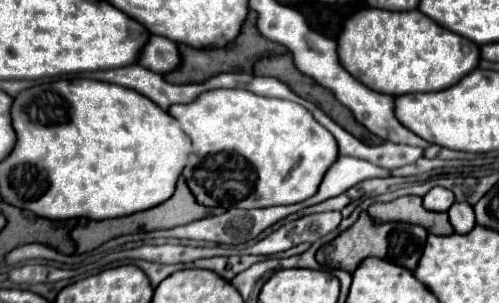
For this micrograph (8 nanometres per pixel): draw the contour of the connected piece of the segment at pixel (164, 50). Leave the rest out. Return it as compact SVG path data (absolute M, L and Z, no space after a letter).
M153 35L147 41L147 47L143 47L143 55L139 57L139 63L143 67L149 67L149 71L165 75L181 65L181 55L177 51L177 45L171 39Z

